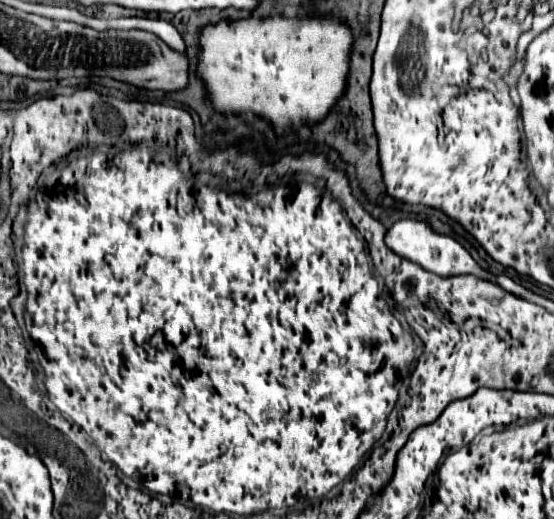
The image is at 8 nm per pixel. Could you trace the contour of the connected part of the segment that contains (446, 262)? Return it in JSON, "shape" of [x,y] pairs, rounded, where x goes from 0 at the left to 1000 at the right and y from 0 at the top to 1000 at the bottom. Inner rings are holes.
{"shape":[[[755,422],[715,426],[697,449],[697,472],[722,495],[755,507],[758,514],[787,530],[805,534],[805,530],[827,530],[827,526],[852,526],[870,538],[881,538],[881,522],[874,522],[827,464],[805,453],[794,453],[773,426],[755,426]]]}

